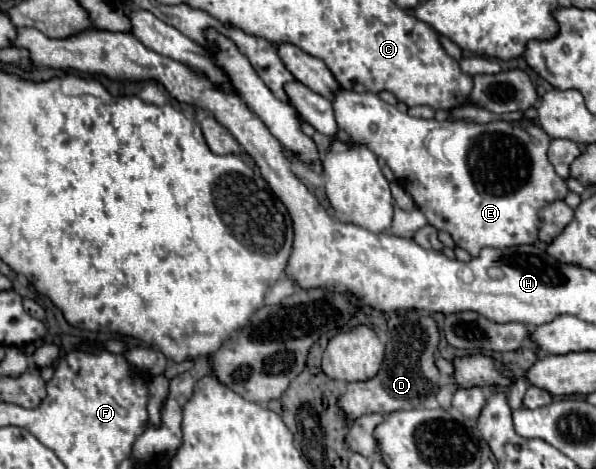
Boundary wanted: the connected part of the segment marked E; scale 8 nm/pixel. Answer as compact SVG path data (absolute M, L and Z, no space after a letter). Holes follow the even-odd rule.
M339 88L335 92L333 110L341 130L345 130L353 140L365 140L365 144L369 144L369 148L373 148L373 152L387 162L387 166L393 170L403 190L407 190L413 196L415 206L425 214L427 222L437 230L451 234L455 244L467 250L473 258L477 258L479 252L487 246L509 248L517 244L535 244L537 222L539 222L537 208L553 200L563 200L567 194L565 180L561 180L553 164L547 160L551 138L533 120L521 120L521 122L493 120L489 124L479 124L479 122L467 122L467 120L437 122L437 120L417 118L413 122L411 120L405 122L407 126L403 132L403 112L383 102L377 94L353 92L345 88ZM439 126L447 126L453 132L453 160L449 156L445 160L439 160L431 156L425 146L427 134Z

